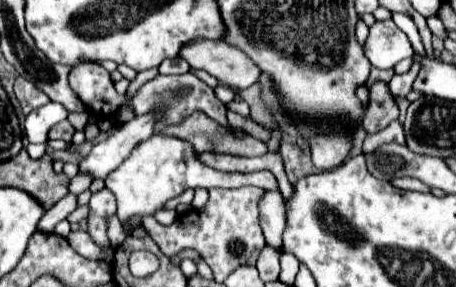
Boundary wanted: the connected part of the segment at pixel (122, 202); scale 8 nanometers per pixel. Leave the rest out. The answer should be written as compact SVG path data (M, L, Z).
M154 134L148 140L140 142L132 154L108 174L106 188L110 188L116 196L117 217L124 224L134 214L154 214L162 208L162 204L186 188L240 188L240 186L256 186L262 190L278 190L278 182L270 172L254 172L254 174L240 174L240 172L220 172L206 166L194 146L186 140Z

